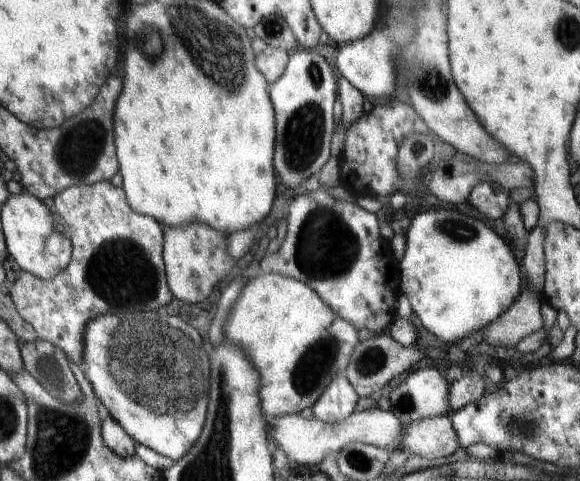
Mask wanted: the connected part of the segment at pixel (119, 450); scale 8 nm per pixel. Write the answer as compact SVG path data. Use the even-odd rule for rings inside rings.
M102 405L100 416L103 420L103 435L106 444L122 458L129 459L137 455L137 440L128 434L125 428L112 416L108 407Z

